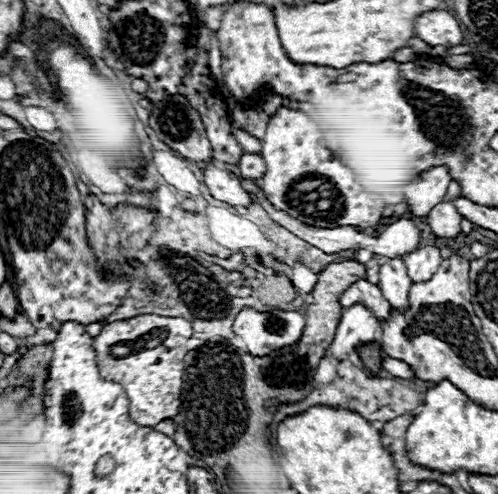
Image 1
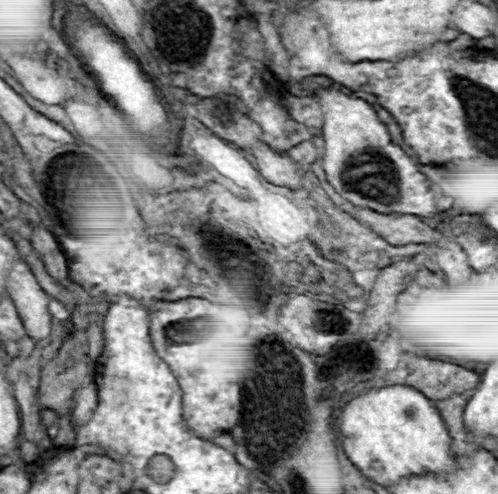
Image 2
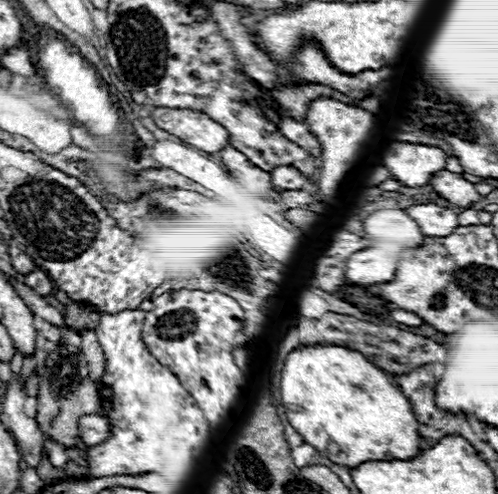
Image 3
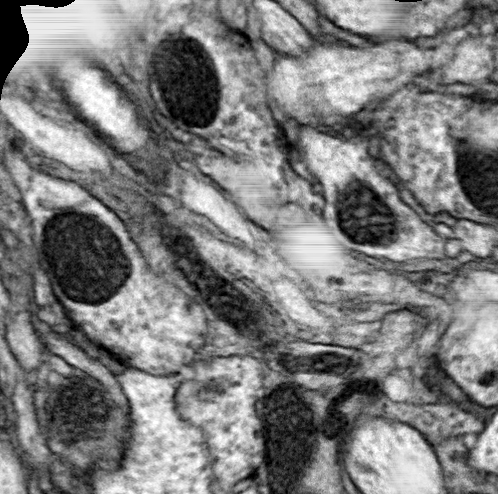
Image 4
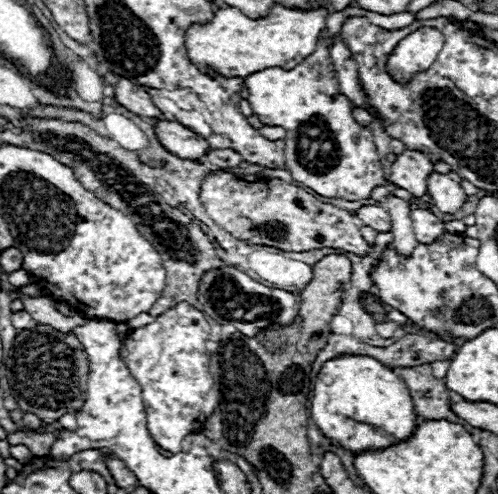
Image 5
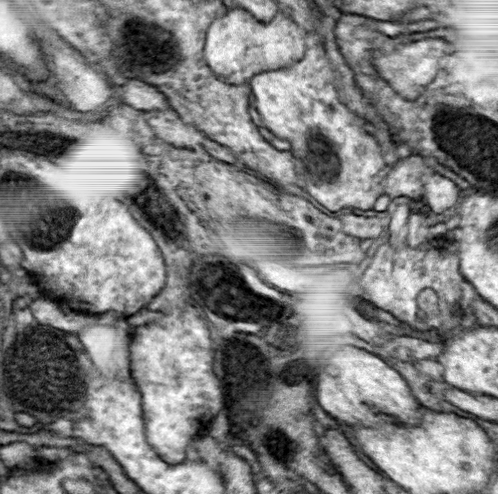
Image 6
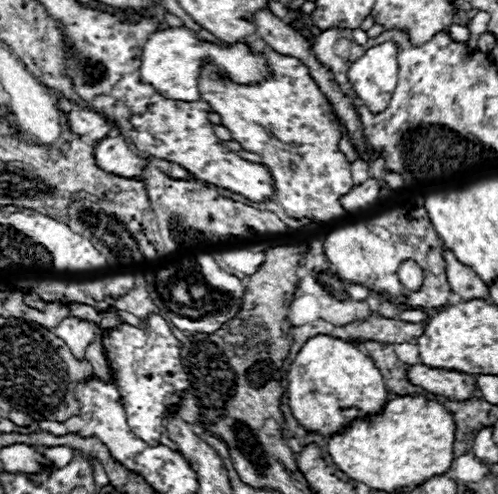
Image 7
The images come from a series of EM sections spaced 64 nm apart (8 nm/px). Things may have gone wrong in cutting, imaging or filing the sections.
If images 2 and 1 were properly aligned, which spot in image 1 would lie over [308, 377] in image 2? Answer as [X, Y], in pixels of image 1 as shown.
[246, 374]

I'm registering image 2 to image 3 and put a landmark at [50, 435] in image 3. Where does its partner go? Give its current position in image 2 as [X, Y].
[49, 404]

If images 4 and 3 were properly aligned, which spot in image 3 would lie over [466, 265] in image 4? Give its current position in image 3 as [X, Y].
[383, 196]

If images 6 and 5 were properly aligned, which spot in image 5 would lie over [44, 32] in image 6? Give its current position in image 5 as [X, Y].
[43, 20]

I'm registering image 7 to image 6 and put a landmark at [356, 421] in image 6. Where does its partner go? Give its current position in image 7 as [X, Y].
[332, 434]

